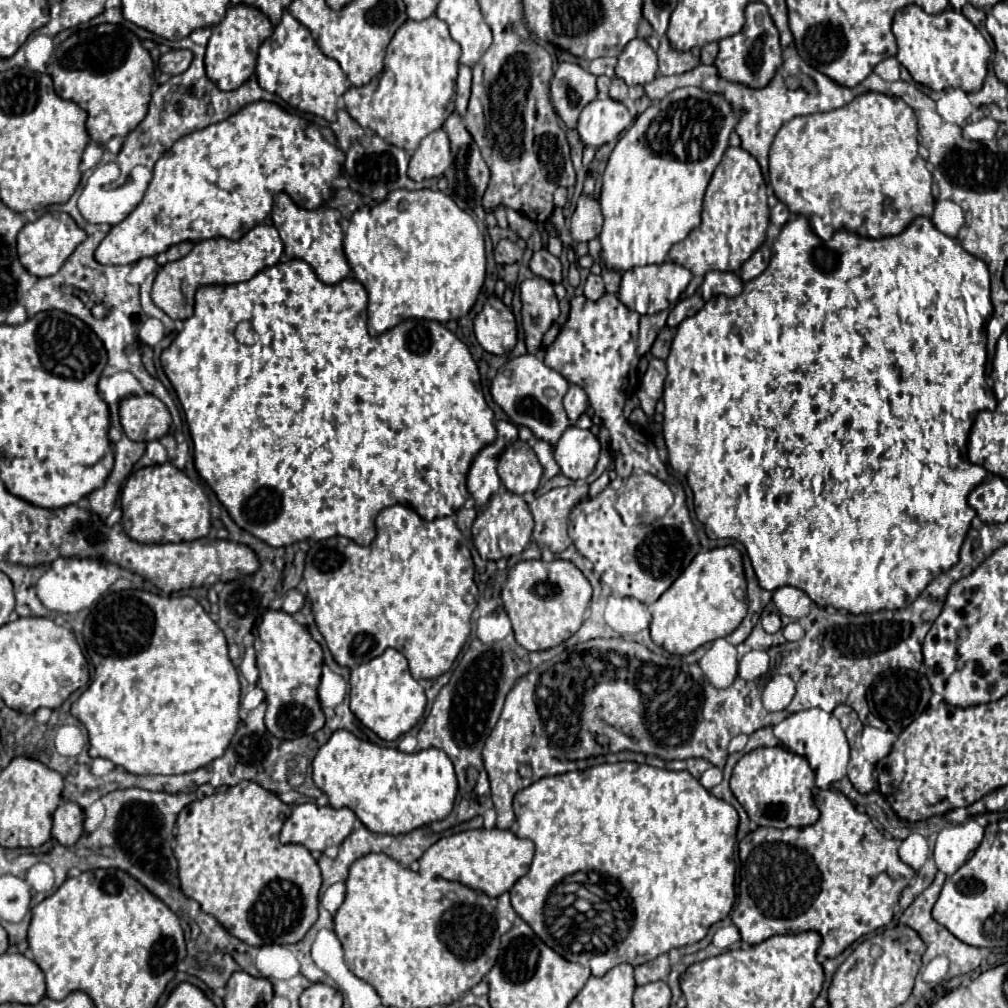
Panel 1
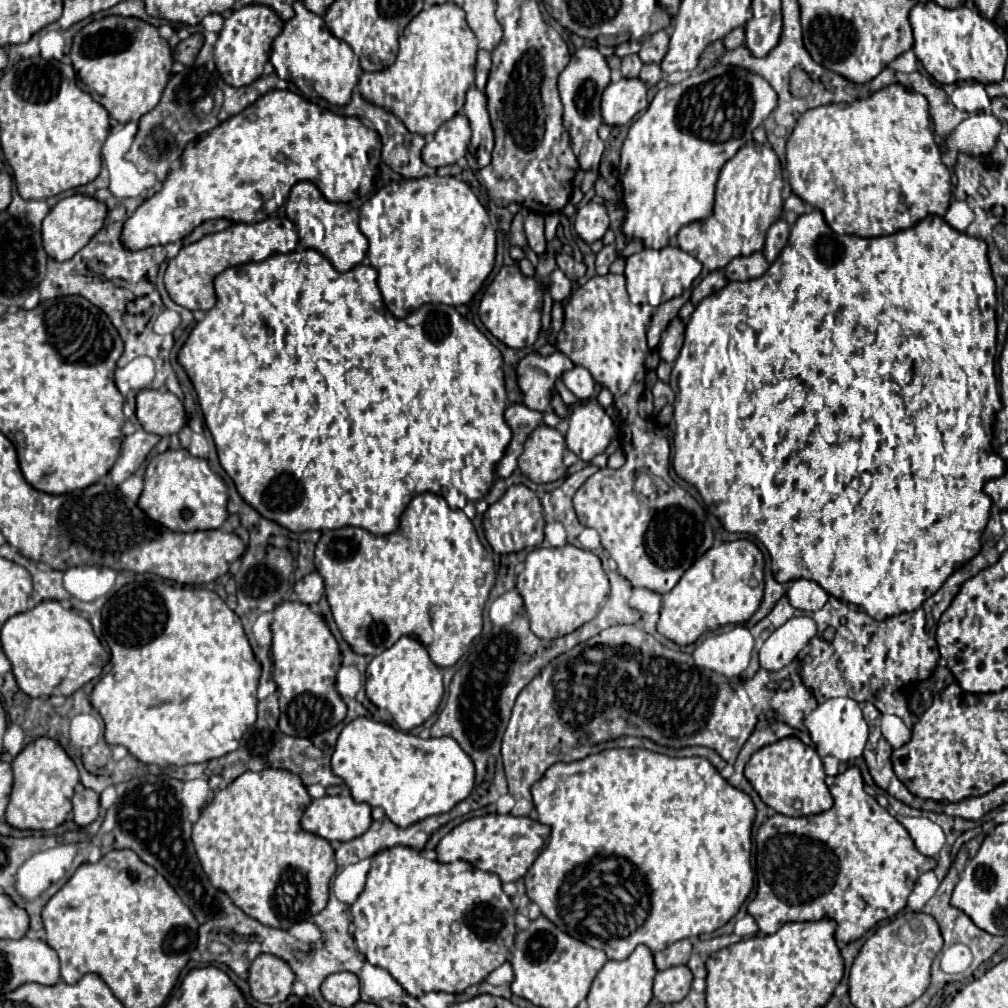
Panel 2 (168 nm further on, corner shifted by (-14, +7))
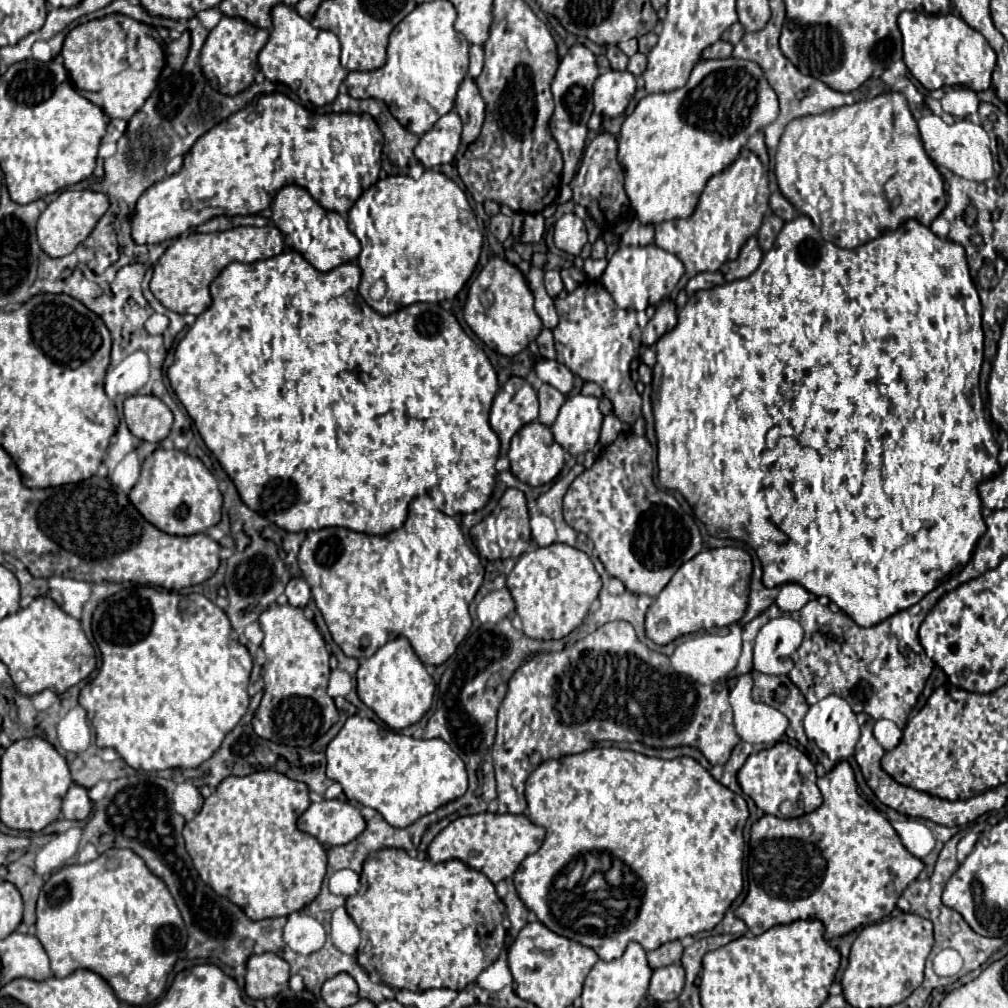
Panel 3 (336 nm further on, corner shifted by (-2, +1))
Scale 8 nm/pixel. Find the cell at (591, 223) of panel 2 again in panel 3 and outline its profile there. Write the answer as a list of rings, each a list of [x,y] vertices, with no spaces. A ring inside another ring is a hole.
[[[573,212],[561,216],[553,228],[553,238],[557,248],[561,248],[567,254],[579,256],[581,248],[587,244],[587,230],[583,220]]]

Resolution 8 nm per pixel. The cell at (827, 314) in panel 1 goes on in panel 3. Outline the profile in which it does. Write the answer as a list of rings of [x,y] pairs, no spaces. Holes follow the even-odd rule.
[[[797,216],[783,226],[783,230],[779,232],[779,238],[775,240],[773,250],[769,250],[763,256],[761,266],[749,278],[733,280],[733,282],[715,286],[711,290],[701,290],[699,294],[693,294],[687,300],[685,308],[679,312],[677,326],[671,332],[667,332],[655,344],[657,368],[663,374],[663,384],[661,384],[661,390],[659,390],[659,402],[653,402],[659,486],[669,488],[669,490],[679,490],[685,496],[685,500],[693,506],[695,516],[705,526],[709,526],[707,532],[711,536],[715,536],[715,538],[735,538],[735,540],[743,540],[745,544],[749,544],[757,552],[757,556],[763,564],[763,584],[767,588],[781,586],[781,584],[787,584],[787,582],[801,584],[803,588],[807,588],[815,596],[829,596],[859,626],[865,626],[865,628],[875,626],[875,624],[891,618],[893,614],[911,608],[925,594],[929,594],[937,584],[941,584],[947,578],[959,574],[959,570],[969,562],[979,536],[985,532],[985,522],[983,522],[983,516],[981,516],[981,502],[979,502],[977,486],[979,486],[979,482],[985,482],[987,478],[993,478],[995,474],[999,474],[1001,468],[997,464],[999,446],[997,446],[997,440],[993,436],[993,428],[991,428],[991,424],[985,415],[984,402],[981,400],[981,392],[979,392],[979,370],[981,370],[981,364],[984,361],[984,341],[983,330],[981,330],[981,301],[978,291],[975,290],[975,284],[971,280],[965,250],[963,250],[961,244],[955,244],[951,240],[943,240],[943,238],[935,236],[921,222],[911,220],[911,222],[905,222],[903,226],[899,226],[897,230],[885,232],[879,238],[875,238],[875,240],[871,240],[871,242],[855,248],[855,250],[845,250],[845,248],[839,248],[831,242],[825,242],[821,238],[819,230],[815,228],[815,224],[811,222],[811,218]]]

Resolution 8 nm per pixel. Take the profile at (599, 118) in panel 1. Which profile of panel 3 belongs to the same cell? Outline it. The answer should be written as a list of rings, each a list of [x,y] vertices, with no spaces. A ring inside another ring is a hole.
[[[605,72],[595,80],[593,106],[595,114],[617,118],[625,112],[635,94],[635,78],[631,72]]]

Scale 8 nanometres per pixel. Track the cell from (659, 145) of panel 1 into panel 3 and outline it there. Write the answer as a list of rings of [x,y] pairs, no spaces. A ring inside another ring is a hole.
[[[737,58],[699,62],[683,88],[647,94],[619,134],[617,160],[625,168],[625,192],[641,224],[689,218],[707,180],[725,170],[747,138],[779,114],[777,98],[755,62]]]

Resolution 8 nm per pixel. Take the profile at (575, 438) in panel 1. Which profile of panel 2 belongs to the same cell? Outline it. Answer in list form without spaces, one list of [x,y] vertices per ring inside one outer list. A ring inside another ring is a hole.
[[[591,398],[571,410],[565,438],[569,450],[575,452],[581,460],[589,462],[593,456],[605,452],[615,434],[617,428],[613,426],[613,420],[597,402],[597,398]]]

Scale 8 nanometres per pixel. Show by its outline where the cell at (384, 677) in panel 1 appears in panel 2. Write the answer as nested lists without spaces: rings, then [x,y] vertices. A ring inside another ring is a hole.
[[[399,638],[391,648],[375,656],[367,666],[367,698],[381,710],[387,710],[401,730],[421,726],[431,718],[443,698],[441,668],[435,666],[427,654],[427,648],[411,638]]]

